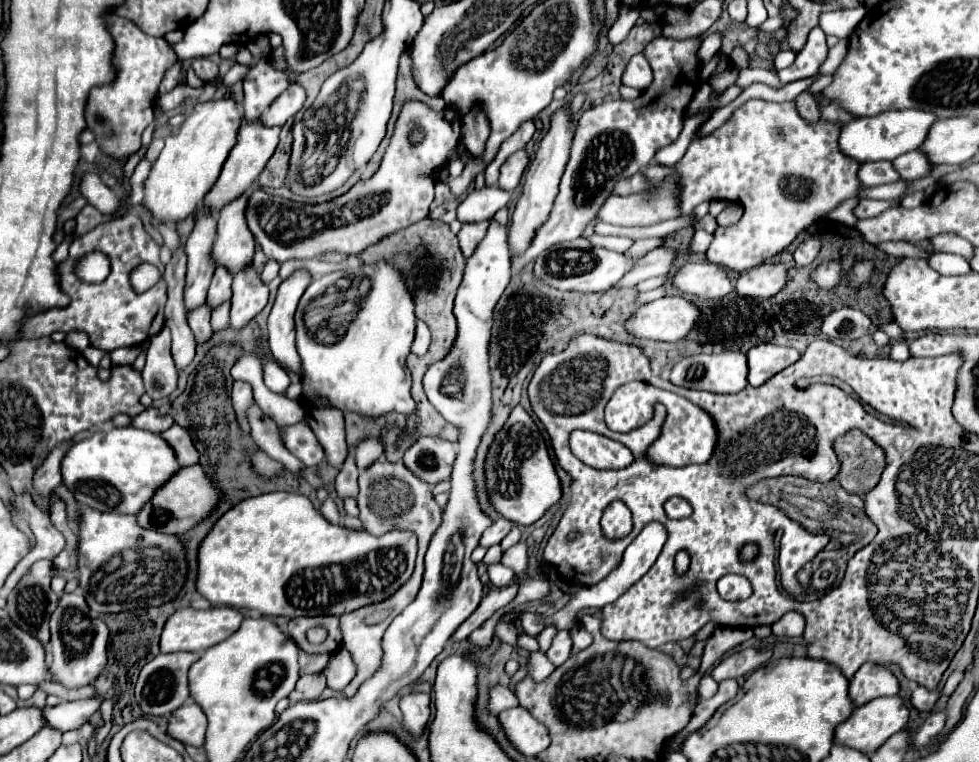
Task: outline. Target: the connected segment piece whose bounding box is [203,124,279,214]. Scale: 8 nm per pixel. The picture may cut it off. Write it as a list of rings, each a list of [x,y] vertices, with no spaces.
[[[243,124],[239,130],[239,140],[233,146],[229,158],[225,160],[219,180],[205,196],[203,206],[209,208],[211,214],[217,214],[217,212],[221,212],[223,204],[229,204],[231,200],[237,200],[239,196],[243,196],[243,192],[249,192],[255,186],[257,176],[263,172],[267,160],[275,152],[277,142],[279,142],[279,128],[265,128],[261,124]]]

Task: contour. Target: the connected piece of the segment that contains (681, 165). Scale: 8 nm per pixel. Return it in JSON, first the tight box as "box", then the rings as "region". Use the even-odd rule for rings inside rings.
{"box":[643,100,861,272],"region":[[[747,100],[739,110],[731,114],[731,120],[717,128],[715,132],[707,136],[697,136],[691,140],[685,156],[675,166],[661,166],[651,164],[643,176],[649,184],[645,192],[653,192],[659,182],[667,180],[671,174],[679,174],[679,212],[681,216],[687,216],[697,204],[705,200],[727,200],[727,202],[739,202],[745,208],[744,217],[736,225],[721,227],[714,232],[706,257],[709,262],[721,264],[735,272],[751,270],[783,248],[787,248],[793,238],[809,228],[815,220],[819,220],[823,214],[827,214],[831,208],[835,208],[845,198],[855,198],[857,190],[861,188],[857,180],[857,168],[859,164],[847,156],[843,156],[837,148],[837,136],[839,126],[829,122],[815,122],[807,124],[795,110],[793,102],[767,102],[767,100]],[[785,178],[803,178],[809,188],[805,192],[803,200],[795,200],[787,194],[783,188]]]}

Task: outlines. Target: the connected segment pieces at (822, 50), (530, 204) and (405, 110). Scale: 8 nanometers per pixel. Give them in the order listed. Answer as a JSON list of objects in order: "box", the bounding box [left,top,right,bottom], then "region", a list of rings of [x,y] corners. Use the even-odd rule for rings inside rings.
[{"box":[779,26,827,84],"region":[[[817,26],[809,32],[809,38],[807,38],[807,44],[805,48],[797,54],[795,62],[785,68],[785,70],[779,70],[779,78],[781,82],[789,84],[789,82],[795,82],[795,80],[803,80],[803,78],[813,78],[819,70],[819,64],[825,60],[827,56],[827,44],[825,44],[825,32]]]},{"box":[509,106,573,254],"region":[[[569,106],[557,110],[553,114],[551,120],[551,128],[549,132],[543,136],[539,150],[535,154],[535,160],[531,162],[527,174],[525,174],[525,182],[523,182],[523,194],[517,200],[515,212],[513,212],[513,222],[509,226],[509,248],[513,250],[513,254],[521,254],[527,250],[535,230],[547,220],[547,214],[553,206],[553,200],[557,196],[557,186],[561,180],[561,174],[565,170],[565,164],[569,160],[569,148],[571,148],[571,138],[573,132],[569,128]]]},{"box":[245,100,461,262],"region":[[[409,100],[403,104],[395,122],[395,130],[385,152],[385,158],[375,176],[359,186],[353,186],[347,194],[325,204],[299,204],[279,196],[271,196],[261,188],[253,188],[245,208],[245,220],[255,236],[255,242],[263,248],[267,258],[277,262],[285,260],[309,260],[317,254],[339,250],[345,254],[357,254],[375,244],[383,236],[407,228],[429,214],[433,202],[435,180],[429,172],[441,170],[449,162],[449,152],[459,144],[461,116],[453,108],[435,112],[423,102]],[[409,124],[419,124],[427,136],[423,144],[411,146],[407,136]]]}]

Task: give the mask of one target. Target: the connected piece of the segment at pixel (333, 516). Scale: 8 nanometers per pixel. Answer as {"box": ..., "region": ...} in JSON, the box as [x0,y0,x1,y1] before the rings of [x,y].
{"box":[319,498,339,524],"region":[[[327,498],[327,500],[323,502],[323,506],[319,508],[319,512],[321,512],[321,516],[323,516],[327,522],[339,524],[339,512],[337,512],[337,506],[335,506],[333,498]]]}

